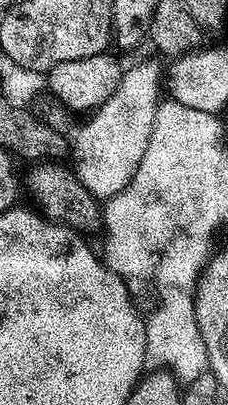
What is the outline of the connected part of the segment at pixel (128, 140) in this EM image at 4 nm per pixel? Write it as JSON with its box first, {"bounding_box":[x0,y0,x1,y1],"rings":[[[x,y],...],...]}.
{"bounding_box":[71,61,163,199],"rings":[[[141,61],[130,69],[128,66],[122,72],[115,95],[95,110],[86,120],[90,121],[78,131],[77,141],[75,137],[72,142],[71,157],[77,160],[77,178],[93,197],[108,199],[123,191],[123,187],[131,183],[131,175],[135,175],[139,162],[147,152],[157,107],[163,100],[163,65],[161,69],[162,62],[157,61]]]}

